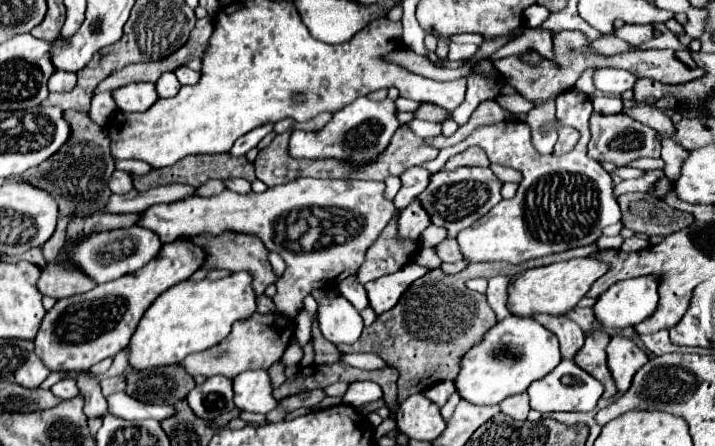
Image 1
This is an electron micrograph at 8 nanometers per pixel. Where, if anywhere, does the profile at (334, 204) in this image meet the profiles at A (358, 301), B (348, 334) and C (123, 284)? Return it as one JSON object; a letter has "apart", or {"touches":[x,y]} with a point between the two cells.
{"A":{"touches":[345,277]},"B":{"touches":[317,290]},"C":{"touches":[170,242]}}

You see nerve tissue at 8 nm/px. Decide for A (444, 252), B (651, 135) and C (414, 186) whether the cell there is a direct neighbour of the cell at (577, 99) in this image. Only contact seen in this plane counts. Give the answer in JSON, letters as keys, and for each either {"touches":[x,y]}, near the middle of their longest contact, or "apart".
{"A":{"touches":[458,248]},"B":{"touches":[589,141]},"C":{"touches":[427,170]}}

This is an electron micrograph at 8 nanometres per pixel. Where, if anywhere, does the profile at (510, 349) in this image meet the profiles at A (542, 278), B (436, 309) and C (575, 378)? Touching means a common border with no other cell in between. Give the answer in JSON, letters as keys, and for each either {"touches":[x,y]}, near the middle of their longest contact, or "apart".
{"A":{"touches":[522,316]},"B":{"touches":[470,347]},"C":{"touches":[544,375]}}

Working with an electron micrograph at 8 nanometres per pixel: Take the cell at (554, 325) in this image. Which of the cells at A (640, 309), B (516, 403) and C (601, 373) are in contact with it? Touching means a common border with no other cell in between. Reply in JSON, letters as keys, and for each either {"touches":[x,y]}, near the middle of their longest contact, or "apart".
{"A":"apart","B":"apart","C":{"touches":[580,347]}}

